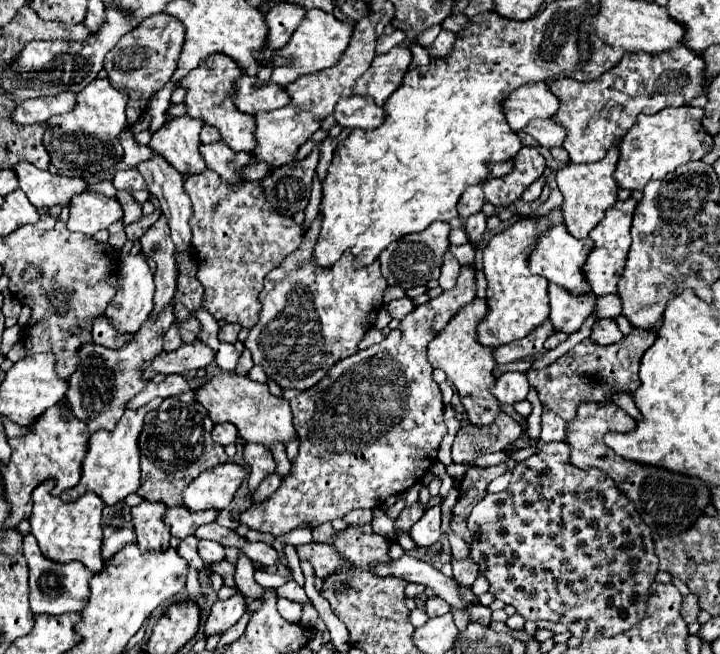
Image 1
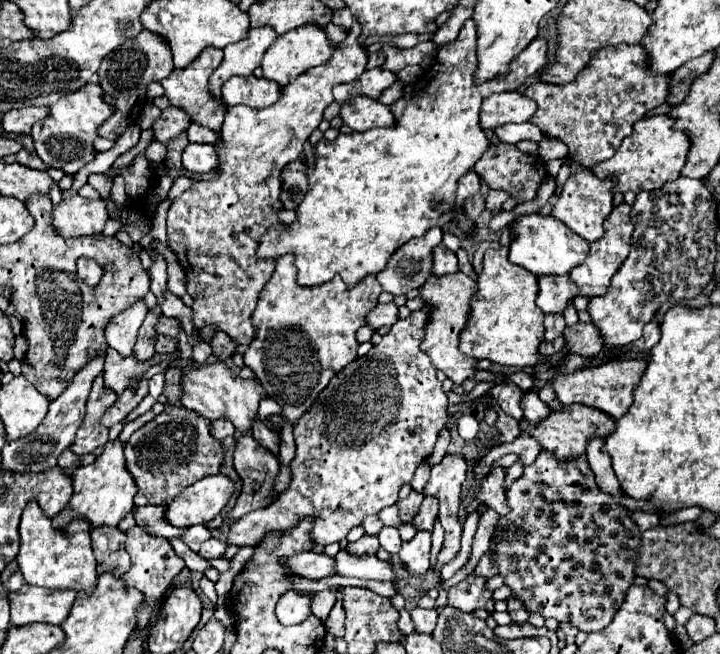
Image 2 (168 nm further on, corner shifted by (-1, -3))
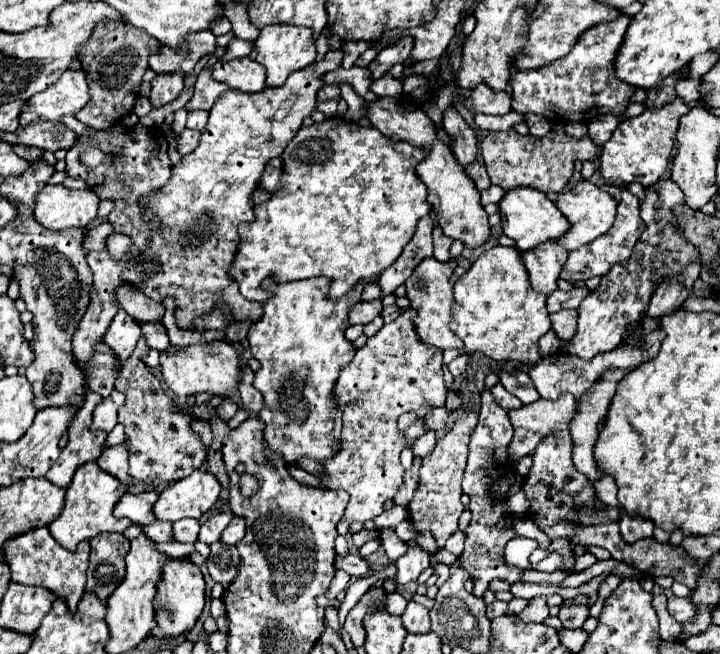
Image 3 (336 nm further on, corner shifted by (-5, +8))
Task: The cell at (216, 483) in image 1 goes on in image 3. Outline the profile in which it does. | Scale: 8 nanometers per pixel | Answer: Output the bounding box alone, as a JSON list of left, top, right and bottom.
[153,471,221,521]

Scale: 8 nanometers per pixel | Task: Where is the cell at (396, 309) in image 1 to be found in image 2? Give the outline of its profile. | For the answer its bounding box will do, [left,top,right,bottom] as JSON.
[367,302,397,330]

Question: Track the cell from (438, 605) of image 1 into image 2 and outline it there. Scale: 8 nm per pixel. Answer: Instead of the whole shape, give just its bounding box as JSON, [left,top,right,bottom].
[411,608,437,634]

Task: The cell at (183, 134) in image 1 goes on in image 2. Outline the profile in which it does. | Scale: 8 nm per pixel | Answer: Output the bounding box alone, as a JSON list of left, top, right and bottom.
[153,106,191,144]

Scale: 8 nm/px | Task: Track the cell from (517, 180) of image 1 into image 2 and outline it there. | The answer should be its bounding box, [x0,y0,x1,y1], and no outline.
[485,190,507,212]

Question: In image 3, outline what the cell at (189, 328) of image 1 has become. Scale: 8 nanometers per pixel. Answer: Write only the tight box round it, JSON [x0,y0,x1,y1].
[117,287,165,321]

